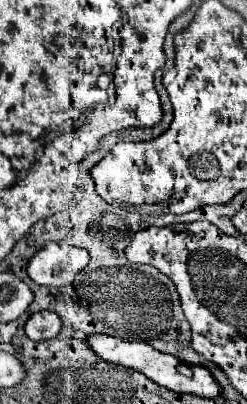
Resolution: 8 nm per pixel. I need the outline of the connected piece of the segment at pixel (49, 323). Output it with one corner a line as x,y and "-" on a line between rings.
51,310
35,312
25,324
25,334
37,342
55,338
59,332
61,332
61,318

